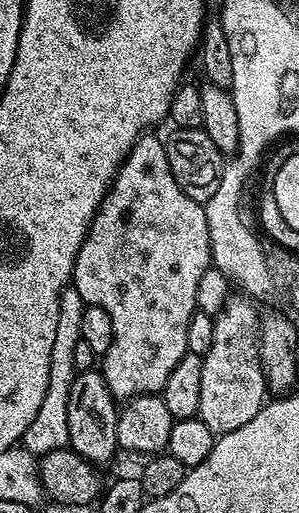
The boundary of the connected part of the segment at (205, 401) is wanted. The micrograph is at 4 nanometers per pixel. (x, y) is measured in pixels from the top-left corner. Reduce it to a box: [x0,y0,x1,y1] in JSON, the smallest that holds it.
[198,297,268,436]

